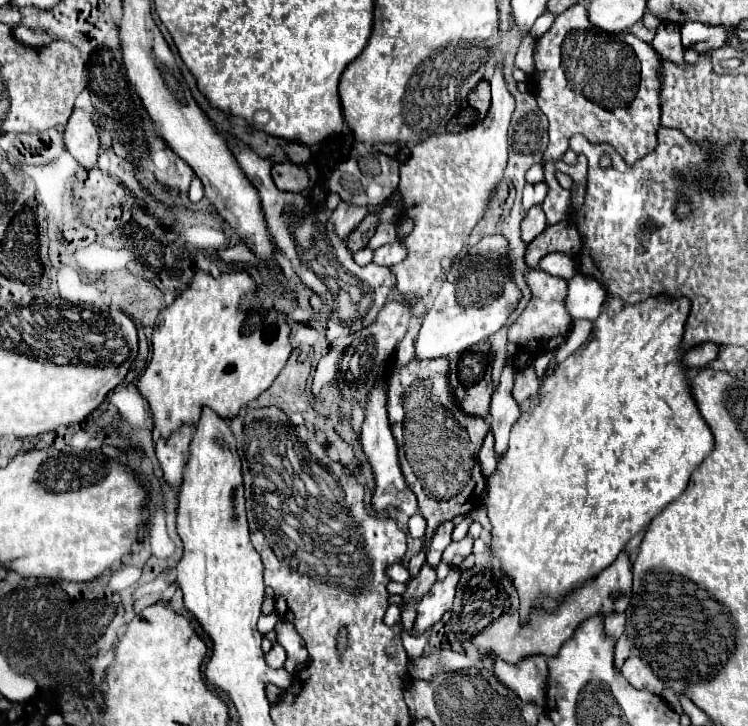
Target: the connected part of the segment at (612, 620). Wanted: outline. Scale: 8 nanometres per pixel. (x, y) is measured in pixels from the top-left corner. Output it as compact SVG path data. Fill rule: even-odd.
M624 615L606 617L604 619L604 629L606 629L606 635L614 637L614 641L616 641L622 635L622 631L624 631Z

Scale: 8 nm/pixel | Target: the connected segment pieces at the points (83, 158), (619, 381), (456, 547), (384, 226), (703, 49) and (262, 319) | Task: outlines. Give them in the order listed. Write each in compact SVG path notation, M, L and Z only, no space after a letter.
M74 111L64 129L64 147L66 151L90 171L98 159L98 129L92 113Z
M660 297L660 299L650 299L650 301L644 301L638 305L622 305L622 301L618 301L618 299L606 299L598 321L594 321L592 337L578 351L574 351L560 367L556 367L556 371L552 375L548 375L544 379L538 395L530 397L528 407L522 411L518 423L512 427L510 447L498 459L496 471L486 481L484 503L488 505L488 519L492 523L490 559L494 565L498 565L502 569L502 573L516 587L518 597L520 597L518 615L520 615L522 623L528 623L530 613L540 607L540 597L556 599L560 603L578 587L592 583L608 565L612 565L618 559L624 545L634 535L638 535L642 529L646 529L652 523L652 519L662 513L662 509L666 509L672 501L676 501L684 493L692 469L698 467L704 461L704 457L710 453L710 449L714 447L712 433L710 433L708 425L704 425L704 421L698 413L698 407L688 391L688 381L684 379L686 369L682 367L680 339L684 333L684 323L686 323L688 311L690 311L688 299L670 301L666 297Z
M464 537L462 541L454 541L454 543L450 543L448 547L446 547L446 551L444 551L444 557L442 557L442 561L446 563L446 565L452 565L456 559L464 559L466 555L470 555L472 553L472 539L470 537Z
M380 223L376 233L374 233L374 237L368 243L368 249L374 251L374 249L386 245L386 243L392 243L392 241L396 241L396 227L392 223L390 225L388 223Z
M688 21L686 25L682 25L682 45L684 49L694 49L698 55L702 55L708 53L710 49L726 45L726 33L722 33L722 29L718 27Z
M198 271L192 285L176 297L176 301L160 311L152 333L152 359L138 381L138 391L152 409L154 429L162 439L170 439L182 425L196 427L204 407L216 411L224 421L232 421L240 409L256 401L278 377L290 357L288 343L290 327L284 315L272 309L272 297L262 295L246 271L232 271L222 277L212 277Z

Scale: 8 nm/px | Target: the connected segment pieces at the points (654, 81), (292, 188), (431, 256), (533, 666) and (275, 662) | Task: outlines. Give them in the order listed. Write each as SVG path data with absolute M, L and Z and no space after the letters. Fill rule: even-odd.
M574 5L566 9L566 13L558 15L552 27L536 41L534 49L536 77L538 77L538 107L550 121L550 143L544 153L544 179L548 186L542 209L548 217L548 225L556 225L570 213L570 197L566 197L566 189L558 185L555 178L554 161L562 159L568 149L568 141L572 135L582 133L592 145L612 145L616 153L628 163L634 165L642 157L650 155L658 145L658 129L660 129L660 89L662 89L662 59L654 55L652 45L640 41L630 33L610 35L598 33L592 29L586 17L584 5Z
M292 163L292 173L272 173L272 179L280 191L302 193L308 187L308 175L302 167Z
M496 67L494 77L490 79L490 85L492 85L492 105L490 105L490 111L488 111L484 121L480 121L478 125L474 125L462 133L432 135L424 143L418 143L410 151L408 159L400 165L398 191L402 197L402 209L400 209L398 221L410 219L414 223L414 229L412 229L412 233L408 233L402 239L402 243L408 249L406 259L392 265L390 271L396 277L398 295L404 299L420 301L432 291L434 283L440 281L444 275L444 265L446 263L452 265L460 257L460 253L464 251L466 239L472 235L478 221L486 215L486 211L488 211L488 207L498 191L498 185L502 183L504 169L508 165L508 139L506 139L506 135L508 135L510 117L514 111L514 97L506 89L500 67Z
M528 657L522 665L506 665L504 661L498 661L494 675L520 701L540 705L544 709L548 685L548 667L544 657Z
M274 643L272 651L266 655L266 663L268 663L272 669L284 669L286 653L284 653L284 649L282 649L278 643Z

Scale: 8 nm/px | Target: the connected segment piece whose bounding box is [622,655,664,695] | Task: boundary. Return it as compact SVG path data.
M634 655L628 657L624 667L622 667L622 675L632 687L646 689L646 691L650 691L654 695L660 695L662 689L664 689L662 681L658 677L654 677L652 669L640 657L634 657Z

